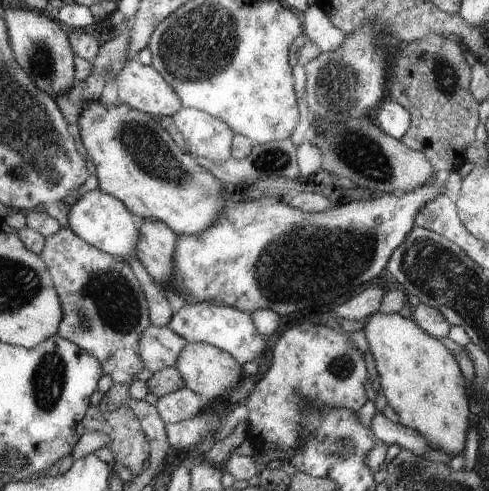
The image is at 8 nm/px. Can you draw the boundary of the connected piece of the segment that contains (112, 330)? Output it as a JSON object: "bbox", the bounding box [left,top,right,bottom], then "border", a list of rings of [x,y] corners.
{"bbox":[40,226,151,386],"border":[[[69,226],[62,227],[56,234],[46,237],[40,255],[48,264],[61,306],[66,306],[66,322],[61,322],[57,334],[96,356],[114,385],[130,386],[135,380],[134,376],[145,368],[138,348],[141,345],[141,334],[151,325],[147,296],[130,265],[118,255],[108,254],[87,243]]]}

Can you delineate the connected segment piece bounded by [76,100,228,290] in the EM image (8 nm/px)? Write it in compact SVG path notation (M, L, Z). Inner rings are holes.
M99 100L88 103L81 110L76 129L96 166L98 188L121 199L131 212L143 218L135 257L158 284L171 290L177 238L205 232L216 224L226 206L222 198L228 198L228 194L220 194L222 184L174 146L170 134L151 114L134 110L126 103L105 105Z

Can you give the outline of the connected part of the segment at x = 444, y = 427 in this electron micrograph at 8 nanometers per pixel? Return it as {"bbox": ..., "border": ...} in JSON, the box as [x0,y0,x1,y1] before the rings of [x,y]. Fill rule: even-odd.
{"bbox":[362,312,473,456],"border":[[[376,312],[365,320],[362,330],[368,341],[368,350],[372,353],[376,363],[381,390],[386,397],[387,405],[398,414],[401,425],[413,428],[424,435],[435,449],[447,452],[454,456],[462,453],[467,441],[470,416],[473,413],[473,400],[470,399],[470,390],[461,373],[457,358],[448,347],[427,331],[420,330],[415,320],[402,318],[399,313]]]}

